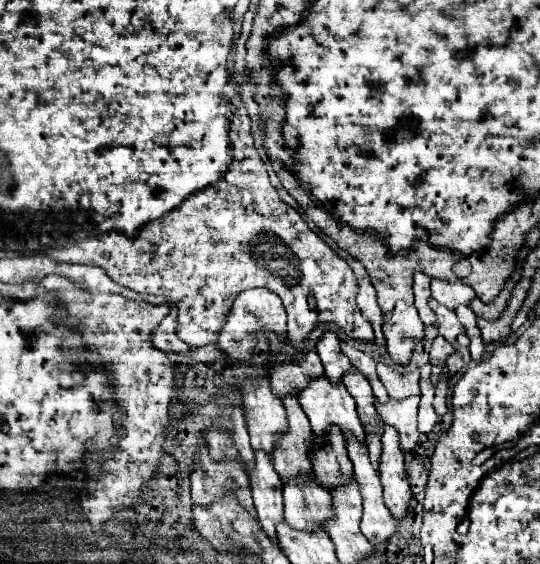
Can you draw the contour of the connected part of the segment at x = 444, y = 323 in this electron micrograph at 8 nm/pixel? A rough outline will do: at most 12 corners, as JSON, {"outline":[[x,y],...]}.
{"outline":[[428,299],[430,309],[438,317],[440,335],[452,345],[464,333],[452,309]]}

